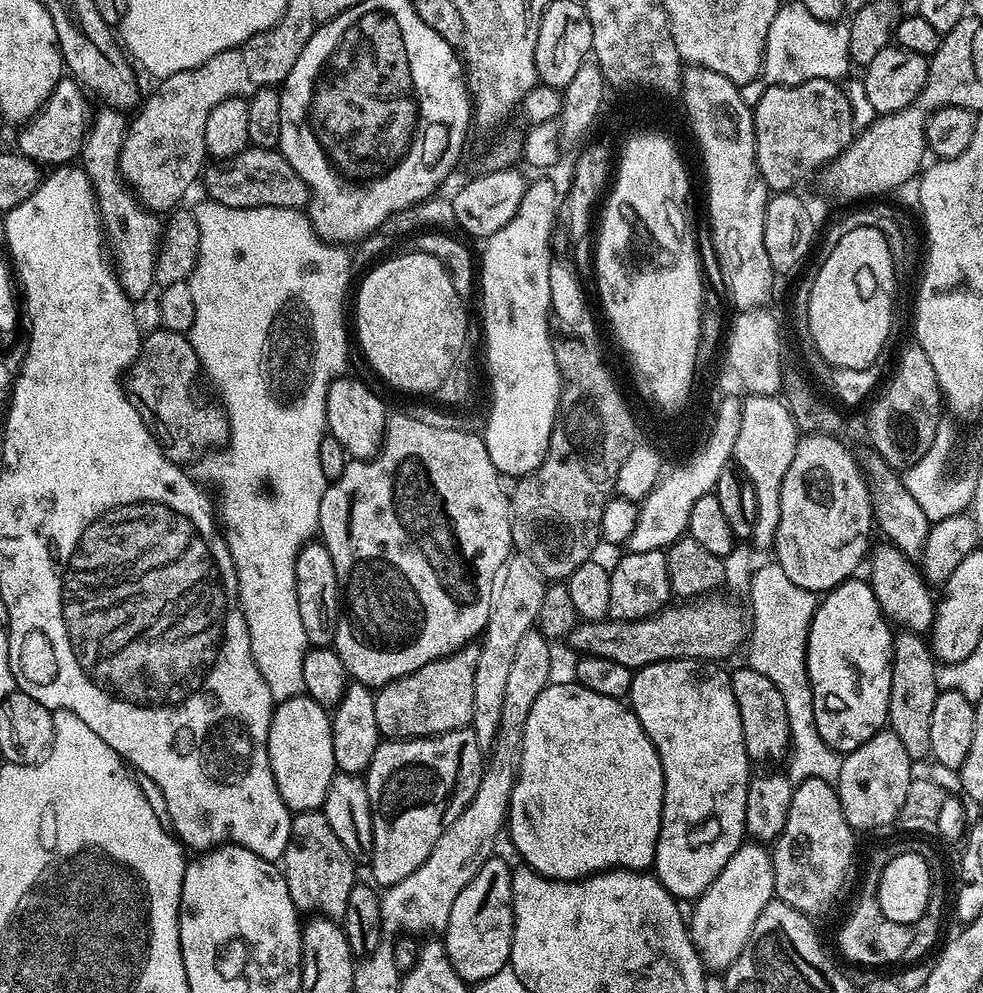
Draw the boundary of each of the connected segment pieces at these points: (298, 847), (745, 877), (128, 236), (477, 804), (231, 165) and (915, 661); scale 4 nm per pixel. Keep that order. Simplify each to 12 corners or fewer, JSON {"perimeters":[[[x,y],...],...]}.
{"perimeters":[[[323,811],[293,815],[282,857],[297,913],[343,921],[354,857]],[[745,842],[695,901],[705,969],[727,973],[774,899],[769,849]],[[125,113],[91,117],[78,164],[129,300],[154,288],[162,220],[120,174]],[[528,632],[510,665],[484,775],[430,858],[383,889],[385,929],[448,924],[493,859],[520,771],[526,718],[553,679]],[[249,146],[202,173],[231,208],[307,209],[306,182],[276,148]],[[897,631],[887,727],[920,762],[930,753],[937,661]]]}

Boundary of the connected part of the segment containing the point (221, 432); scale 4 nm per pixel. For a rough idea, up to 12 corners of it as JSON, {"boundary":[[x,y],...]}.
{"boundary":[[143,337],[126,391],[184,466],[227,444],[219,403],[192,393],[191,339]]}

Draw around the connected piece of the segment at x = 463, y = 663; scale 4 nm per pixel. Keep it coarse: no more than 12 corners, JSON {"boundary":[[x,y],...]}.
{"boundary":[[450,655],[375,693],[381,737],[471,725],[476,661]]}

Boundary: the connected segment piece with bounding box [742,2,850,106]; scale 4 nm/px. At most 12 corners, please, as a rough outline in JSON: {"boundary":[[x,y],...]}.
{"boundary":[[801,2],[770,22],[755,105],[765,87],[849,75],[848,24]]}

